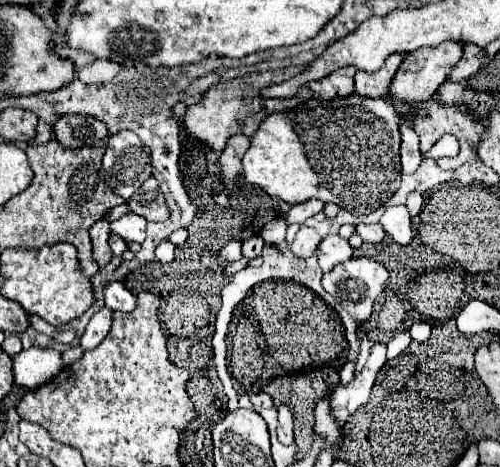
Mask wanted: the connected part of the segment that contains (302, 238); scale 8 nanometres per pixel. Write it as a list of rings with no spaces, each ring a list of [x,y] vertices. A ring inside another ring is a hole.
[[[302,225],[300,231],[296,233],[294,243],[286,245],[286,249],[290,249],[292,253],[296,253],[298,257],[306,259],[306,257],[310,257],[318,249],[318,243],[320,243],[320,235],[316,233],[316,229]]]

